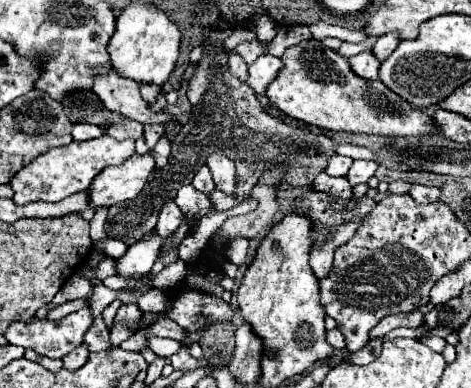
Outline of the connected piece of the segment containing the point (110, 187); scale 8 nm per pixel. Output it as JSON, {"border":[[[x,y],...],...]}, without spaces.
{"border":[[[150,152],[144,156],[134,154],[120,166],[108,166],[86,188],[90,206],[94,210],[110,208],[128,198],[136,198],[142,186],[146,184],[148,176],[152,174],[152,170],[154,170],[154,158]]]}

